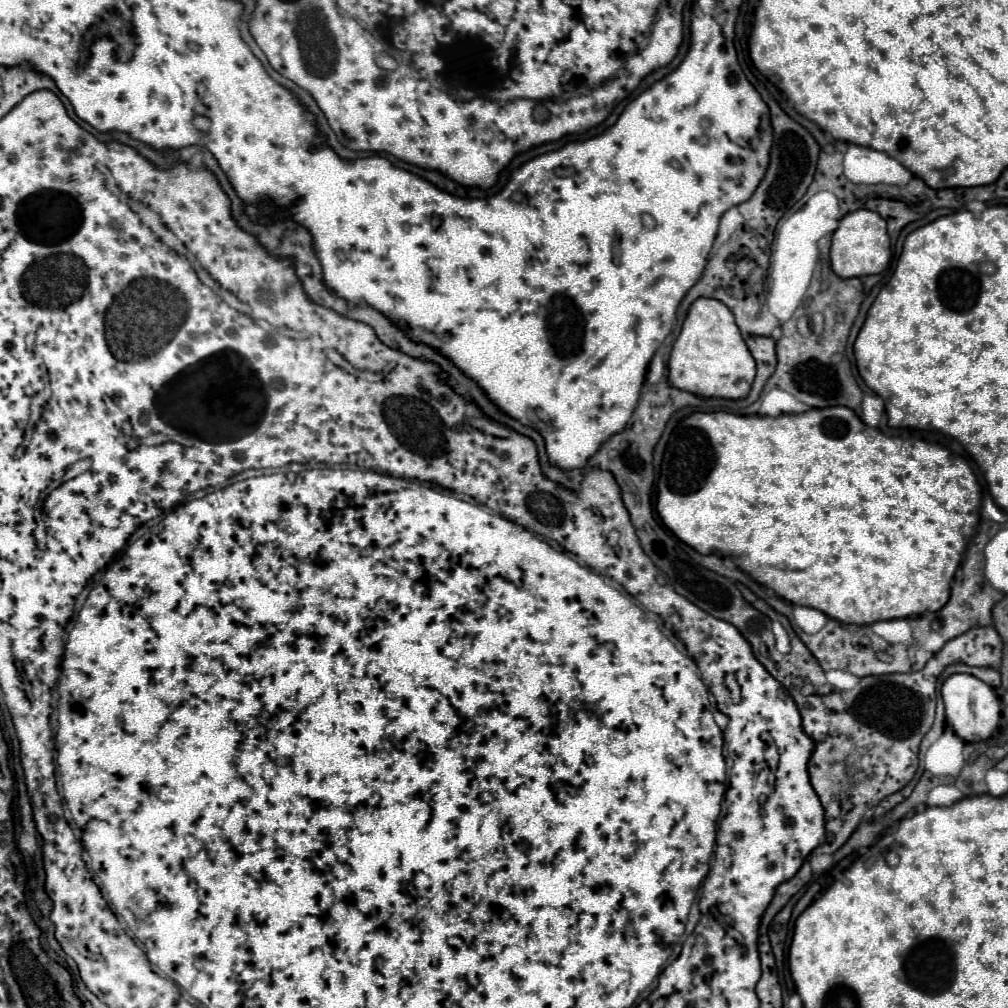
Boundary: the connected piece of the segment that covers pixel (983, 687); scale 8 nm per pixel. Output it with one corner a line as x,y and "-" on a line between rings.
953,674
941,686
941,696
945,702
947,722
953,726
955,734
965,742
981,742
991,738
1001,718
1001,704
991,686
977,680
971,674

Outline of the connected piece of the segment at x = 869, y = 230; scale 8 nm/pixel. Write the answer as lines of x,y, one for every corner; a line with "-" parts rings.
855,210
839,220
839,228
833,232
831,244
831,268
841,278
879,274
887,268
891,260
889,236
885,220
871,210

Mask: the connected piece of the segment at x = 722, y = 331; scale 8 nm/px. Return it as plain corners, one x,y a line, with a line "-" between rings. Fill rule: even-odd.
697,298
689,312
687,318
681,326
681,334
673,344
671,356
669,356
669,384
673,388
691,392
695,396
701,398
727,398
727,400
743,400
753,384
755,378
755,360
751,356
751,352
747,350
741,332
735,324
735,318
731,314
731,310
713,298

